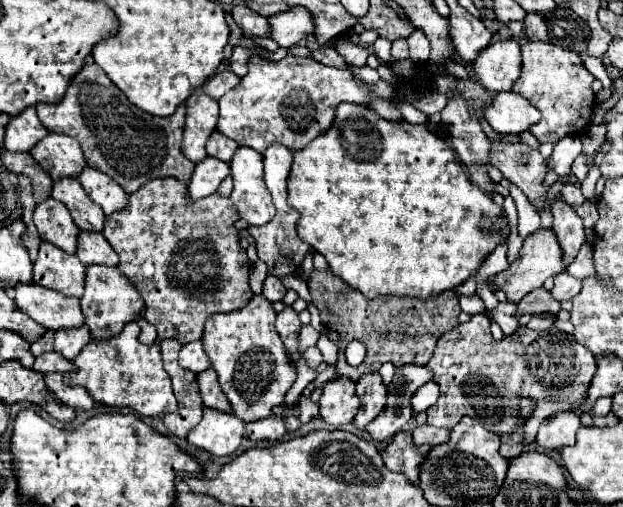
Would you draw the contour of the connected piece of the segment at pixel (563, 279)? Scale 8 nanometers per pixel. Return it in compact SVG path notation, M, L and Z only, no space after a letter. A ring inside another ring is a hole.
M561 272L555 276L555 288L551 290L551 296L561 302L561 300L569 300L577 296L579 290L581 290L581 280L569 276L567 272Z

